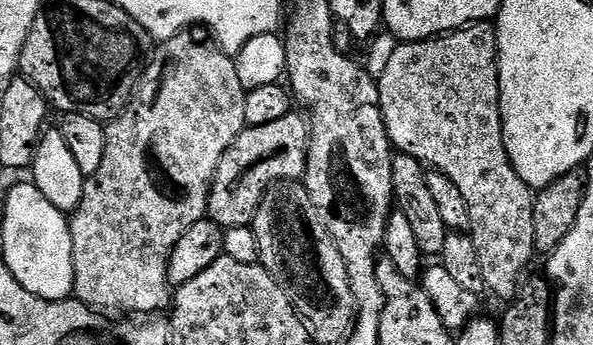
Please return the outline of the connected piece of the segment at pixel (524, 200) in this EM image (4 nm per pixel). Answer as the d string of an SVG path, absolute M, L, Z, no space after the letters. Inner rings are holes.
M475 22L472 26L463 26L461 30L454 30L451 34L440 34L437 38L425 38L419 42L403 42L398 44L392 53L392 60L388 63L382 75L376 78L378 91L380 92L380 108L384 116L386 131L390 137L391 147L399 154L412 156L418 162L425 164L430 170L438 170L448 176L456 188L460 188L460 194L464 196L464 204L468 204L470 213L470 230L476 244L476 252L482 261L482 271L489 293L507 294L515 293L519 285L518 273L530 262L530 257L535 257L534 248L534 196L524 180L516 172L516 168L510 162L510 157L504 144L504 132L502 131L502 113L500 112L500 80L498 79L498 31L490 22Z

